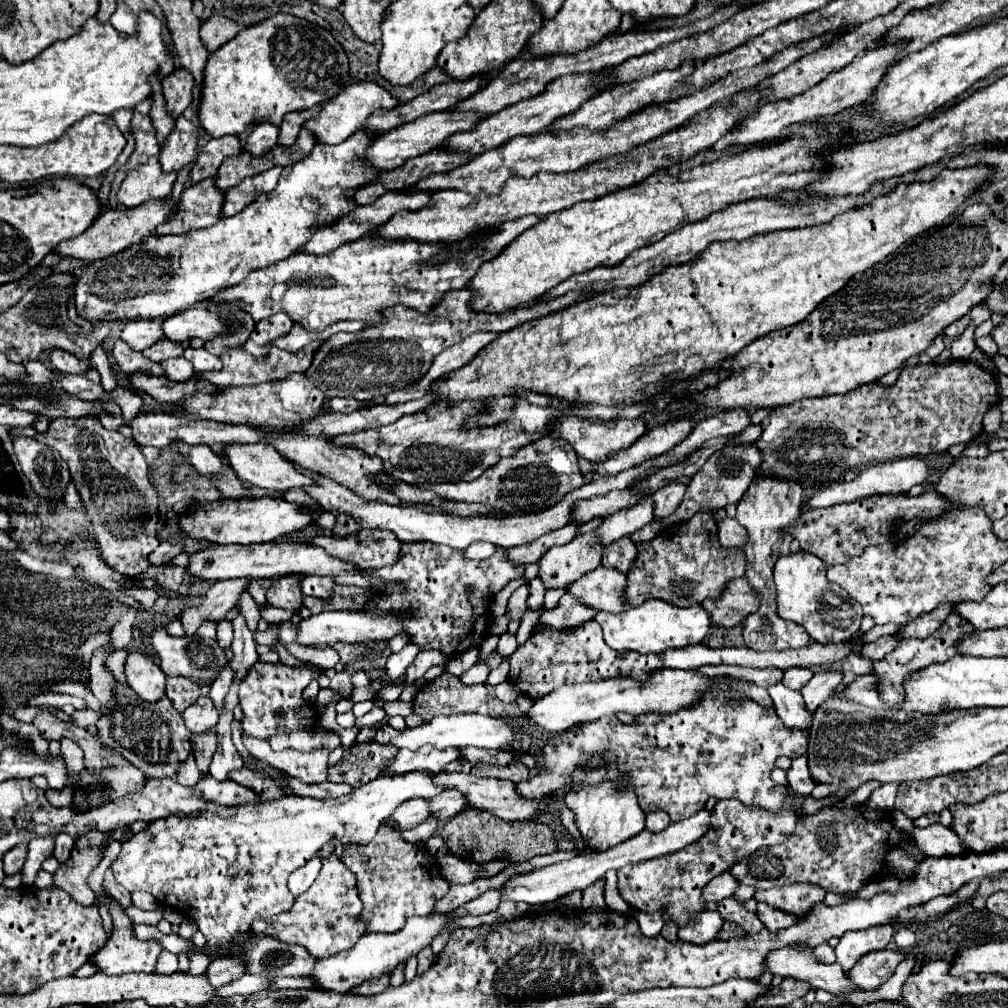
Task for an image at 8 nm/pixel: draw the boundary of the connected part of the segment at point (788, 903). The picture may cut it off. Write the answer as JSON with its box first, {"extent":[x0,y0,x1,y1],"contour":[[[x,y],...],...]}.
{"extent":[754,883,826,917],"contour":[[[792,883],[784,887],[772,887],[766,891],[756,891],[754,899],[758,903],[768,903],[776,909],[802,917],[824,899],[826,891],[822,887],[814,887],[812,883]]]}

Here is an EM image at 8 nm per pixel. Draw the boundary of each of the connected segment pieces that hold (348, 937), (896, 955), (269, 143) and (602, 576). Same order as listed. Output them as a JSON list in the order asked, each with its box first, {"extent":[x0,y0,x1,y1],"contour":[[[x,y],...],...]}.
[{"extent":[252,853,366,959],"contour":[[[330,853],[330,857],[322,859],[322,869],[316,881],[306,893],[296,899],[294,907],[270,921],[254,921],[252,935],[266,933],[282,943],[302,945],[308,949],[310,955],[318,959],[332,957],[338,951],[350,949],[366,933],[366,925],[358,921],[360,911],[362,901],[358,897],[356,877],[346,869],[346,865],[338,859],[336,853]]]},{"extent":[848,949,908,989],"contour":[[[882,949],[874,951],[870,955],[864,955],[854,969],[850,969],[848,979],[858,989],[878,989],[886,979],[890,979],[896,971],[896,967],[906,959],[908,955],[904,951],[894,949]]]},{"extent":[244,123,280,155],"contour":[[[258,123],[246,139],[244,149],[252,155],[266,155],[278,143],[280,129],[270,123]]]},{"extent":[568,565,626,613],"contour":[[[600,565],[594,571],[586,573],[582,579],[578,579],[578,583],[572,583],[568,587],[568,593],[594,611],[620,613],[624,611],[622,605],[624,587],[626,587],[624,573]]]}]

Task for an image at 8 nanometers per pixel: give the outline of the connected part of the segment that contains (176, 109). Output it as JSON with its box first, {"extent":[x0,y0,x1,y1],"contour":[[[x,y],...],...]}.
{"extent":[162,69,194,119],"contour":[[[176,69],[174,75],[162,79],[162,91],[166,97],[166,111],[176,119],[192,103],[194,77],[186,69]]]}

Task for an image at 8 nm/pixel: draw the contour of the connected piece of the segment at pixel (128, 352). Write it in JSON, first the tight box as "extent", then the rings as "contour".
{"extent":[112,341,162,375],"contour":[[[118,341],[114,345],[112,355],[114,355],[120,371],[126,373],[126,375],[136,373],[136,371],[142,371],[142,373],[148,373],[148,375],[160,375],[162,373],[162,367],[158,363],[146,359],[140,351],[134,351],[124,341]]]}

